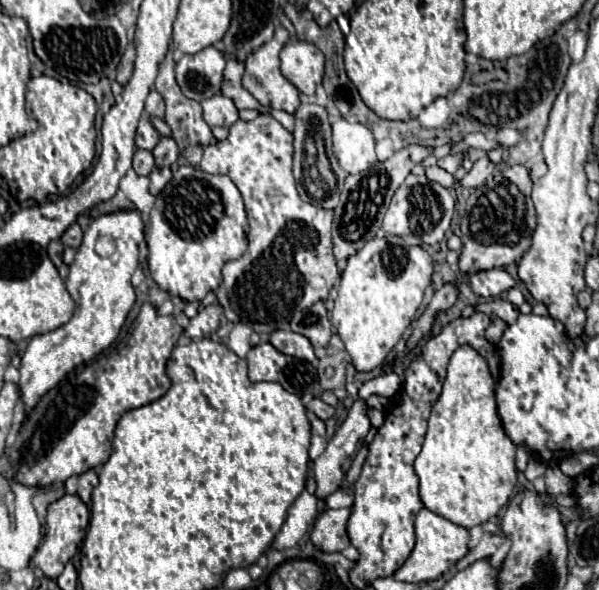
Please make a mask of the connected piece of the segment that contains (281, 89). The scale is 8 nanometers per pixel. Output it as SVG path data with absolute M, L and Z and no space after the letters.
M277 27L275 35L269 43L263 43L257 51L253 51L253 55L249 55L249 59L245 61L245 73L243 73L243 87L261 103L267 105L271 109L281 109L287 113L295 113L297 105L299 105L299 91L293 83L289 83L279 69L279 53L281 49L287 45L289 41L289 33L285 27Z

